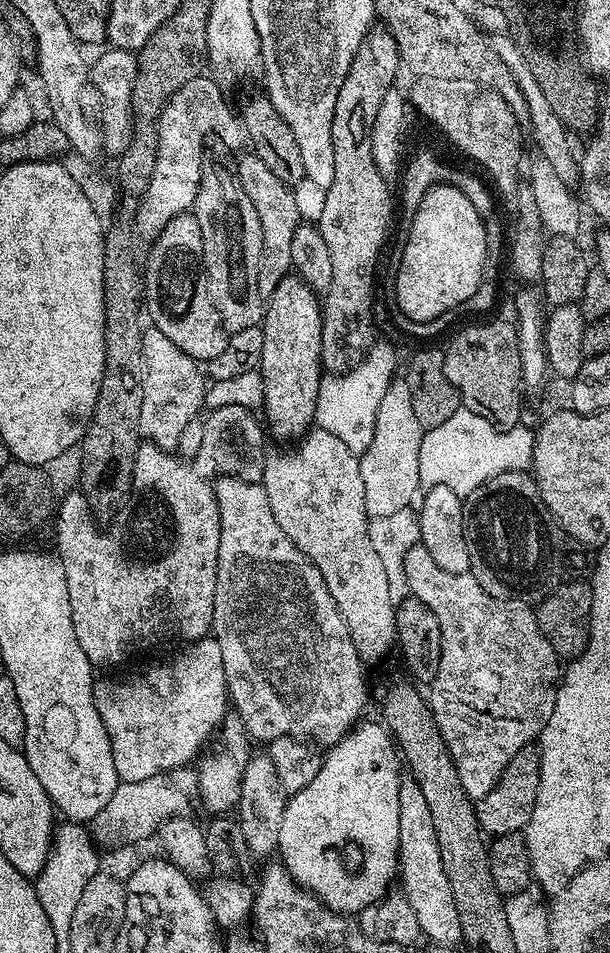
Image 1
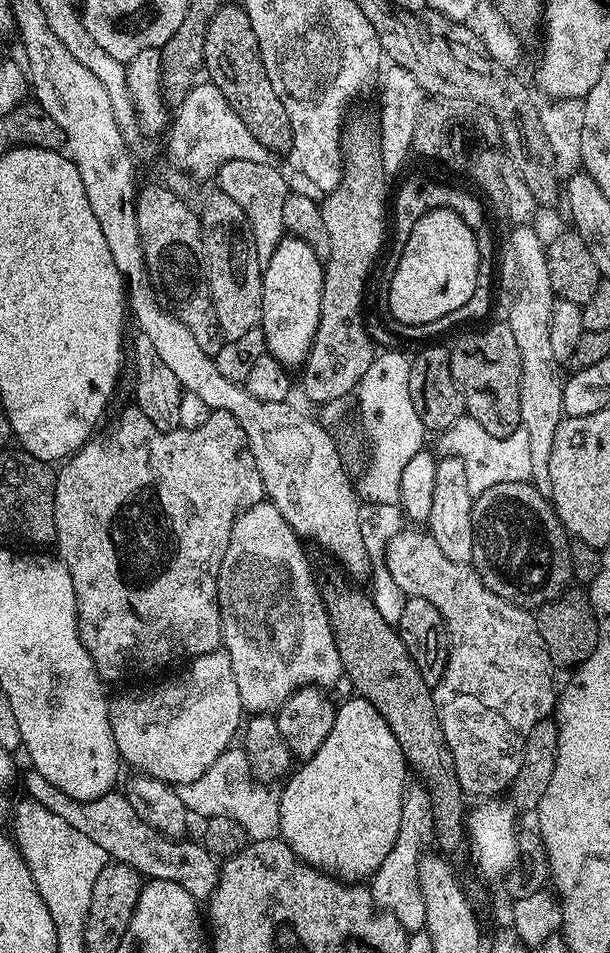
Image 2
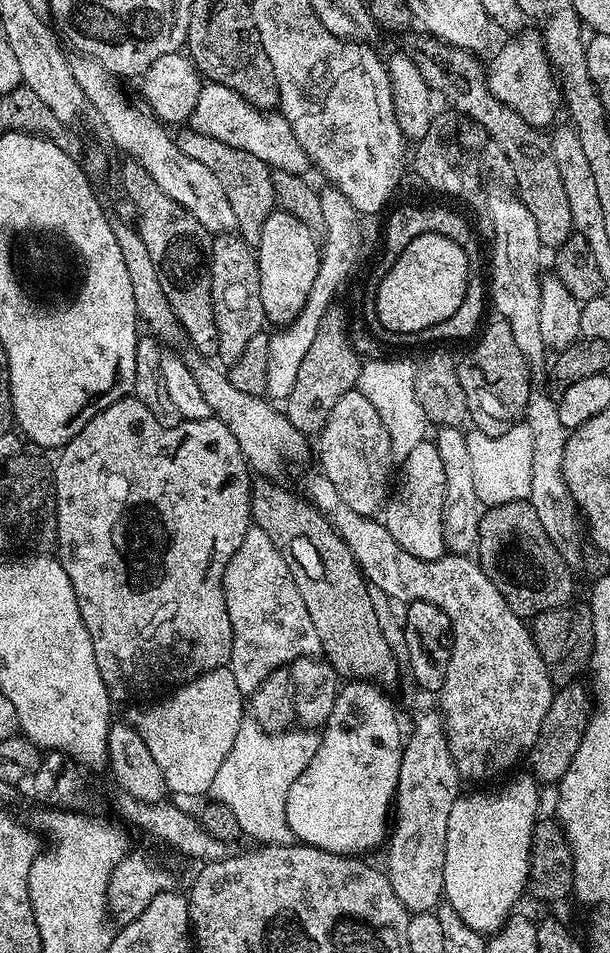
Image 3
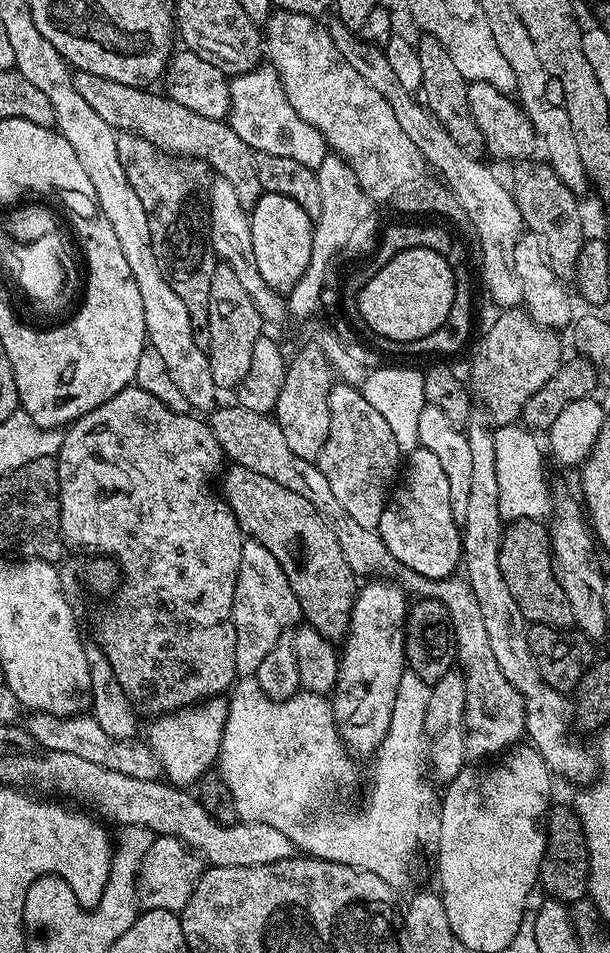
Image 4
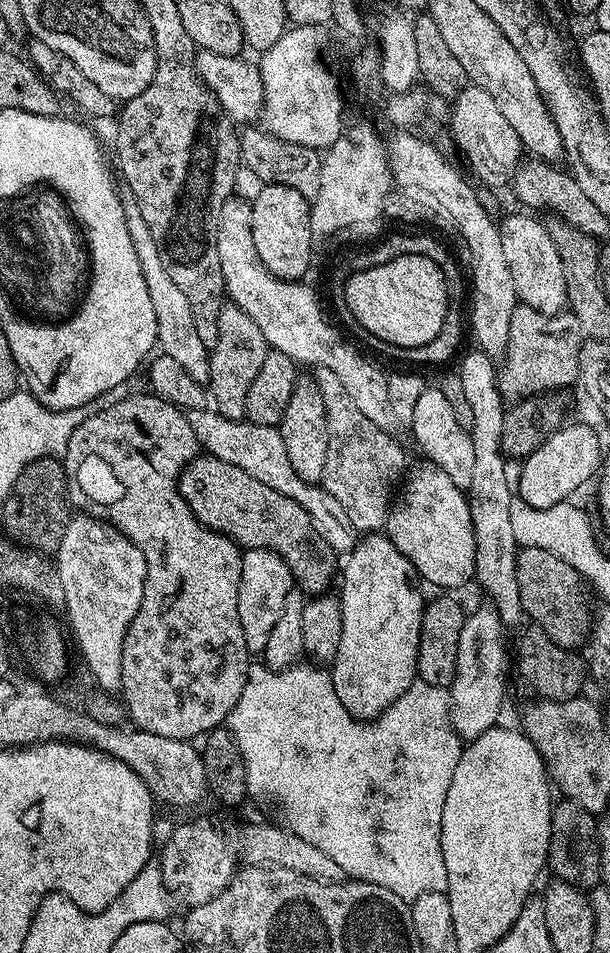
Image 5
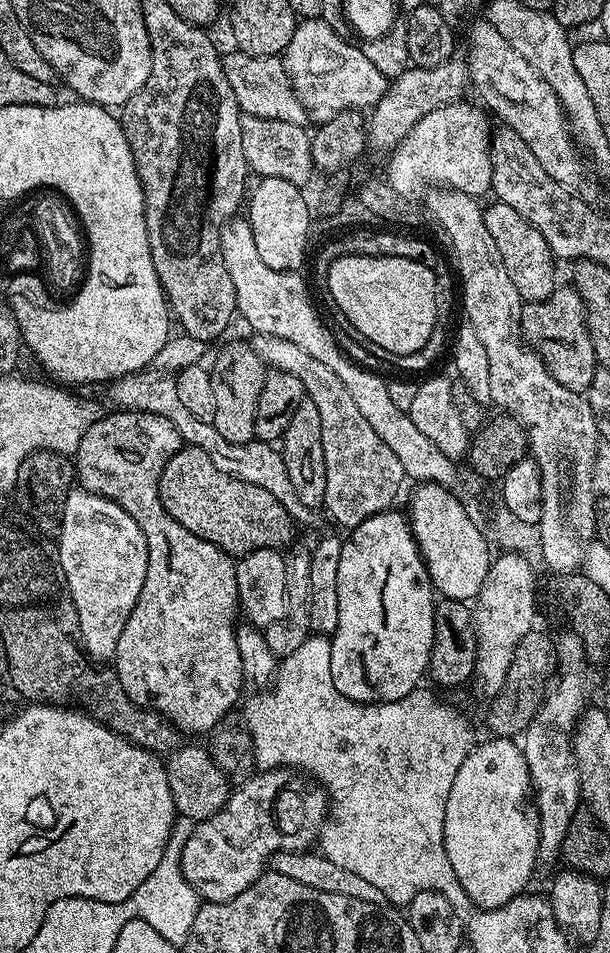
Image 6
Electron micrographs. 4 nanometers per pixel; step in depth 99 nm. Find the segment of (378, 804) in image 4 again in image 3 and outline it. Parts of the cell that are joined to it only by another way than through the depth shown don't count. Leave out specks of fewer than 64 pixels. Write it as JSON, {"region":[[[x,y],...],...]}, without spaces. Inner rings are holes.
{"region":[[[245,718],[238,726],[238,734],[234,738],[234,746],[230,746],[230,754],[226,754],[224,766],[224,799],[221,801],[238,818],[238,826],[245,837],[260,844],[291,844],[294,837],[286,822],[284,803],[290,786],[310,766],[310,758],[314,758],[320,749],[320,738],[315,731],[303,726],[292,726],[287,730],[268,732],[256,720]]]}

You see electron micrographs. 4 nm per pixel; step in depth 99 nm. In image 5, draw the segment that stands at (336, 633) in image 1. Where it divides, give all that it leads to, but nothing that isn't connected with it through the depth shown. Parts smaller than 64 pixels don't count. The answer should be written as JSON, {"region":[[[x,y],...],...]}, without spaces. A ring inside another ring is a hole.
{"region":[[[250,548],[243,553],[242,574],[238,582],[238,622],[242,622],[242,638],[246,638],[249,653],[263,653],[270,638],[270,630],[274,630],[274,622],[278,622],[278,614],[282,614],[286,606],[286,594],[293,591],[293,588],[292,571],[277,552],[272,552],[269,548]]]}

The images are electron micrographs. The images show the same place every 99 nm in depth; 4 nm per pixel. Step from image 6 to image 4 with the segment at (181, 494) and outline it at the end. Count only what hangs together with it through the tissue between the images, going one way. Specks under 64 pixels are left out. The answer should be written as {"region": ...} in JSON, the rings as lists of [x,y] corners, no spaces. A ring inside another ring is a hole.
{"region":[[[247,463],[225,467],[222,472],[222,495],[230,506],[234,518],[240,524],[240,531],[250,540],[257,540],[282,566],[286,578],[290,582],[290,590],[294,590],[294,598],[300,603],[300,615],[314,630],[318,630],[326,639],[340,642],[347,637],[348,624],[352,621],[352,611],[358,591],[358,578],[346,566],[346,558],[342,554],[342,546],[338,546],[338,538],[334,538],[334,530],[313,504],[306,502],[302,494],[294,494],[286,486],[278,486],[263,474],[254,474]]]}

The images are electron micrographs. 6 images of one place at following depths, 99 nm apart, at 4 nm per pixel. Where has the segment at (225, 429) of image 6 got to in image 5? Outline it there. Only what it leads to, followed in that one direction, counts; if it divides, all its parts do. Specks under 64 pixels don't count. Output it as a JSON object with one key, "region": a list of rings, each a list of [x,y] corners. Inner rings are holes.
{"region":[[[225,303],[218,314],[218,338],[210,349],[209,380],[206,385],[211,403],[221,416],[228,420],[245,419],[246,393],[269,351],[262,330],[254,326],[254,318],[250,318],[250,314],[246,314],[236,304]]]}

